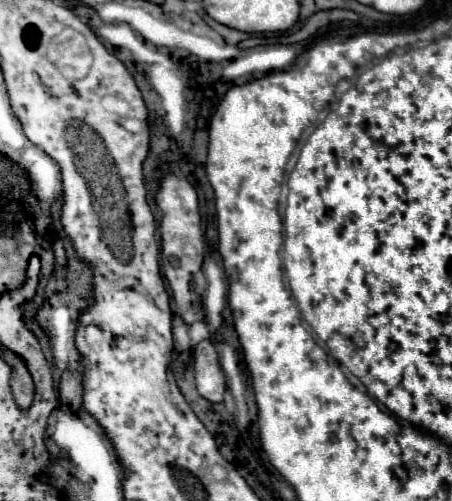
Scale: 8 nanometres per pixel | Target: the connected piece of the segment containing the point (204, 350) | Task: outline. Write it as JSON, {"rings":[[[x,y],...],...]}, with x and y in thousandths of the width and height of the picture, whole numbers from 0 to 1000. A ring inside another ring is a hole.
{"rings":[[[451,679],[429,699],[429,747],[438,784],[462,802],[487,804],[500,780],[500,760],[469,683]]]}

